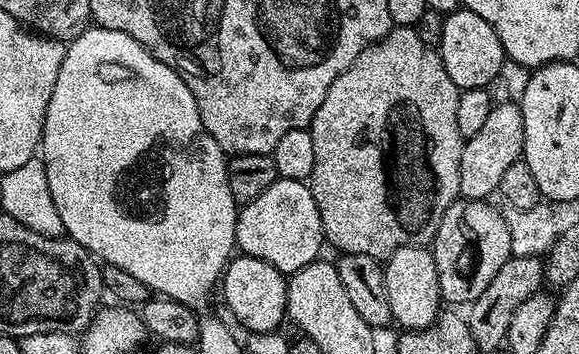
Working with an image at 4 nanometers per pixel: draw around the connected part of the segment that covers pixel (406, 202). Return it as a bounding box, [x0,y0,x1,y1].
[308,27,466,259]

